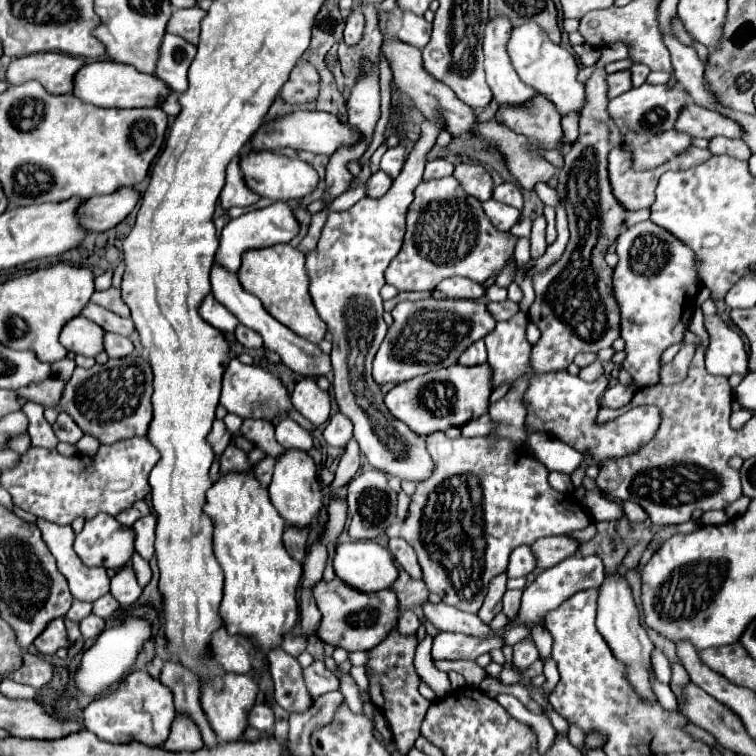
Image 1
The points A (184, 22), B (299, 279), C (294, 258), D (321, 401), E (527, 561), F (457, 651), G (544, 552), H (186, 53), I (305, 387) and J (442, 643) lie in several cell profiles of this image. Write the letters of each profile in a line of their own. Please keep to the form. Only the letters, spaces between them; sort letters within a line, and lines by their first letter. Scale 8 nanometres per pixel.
A
B C
D I
E
F J
G
H

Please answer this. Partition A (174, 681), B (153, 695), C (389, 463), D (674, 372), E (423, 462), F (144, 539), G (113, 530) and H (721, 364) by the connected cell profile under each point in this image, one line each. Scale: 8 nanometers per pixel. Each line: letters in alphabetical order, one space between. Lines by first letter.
A
B
C E
D
F
G
H

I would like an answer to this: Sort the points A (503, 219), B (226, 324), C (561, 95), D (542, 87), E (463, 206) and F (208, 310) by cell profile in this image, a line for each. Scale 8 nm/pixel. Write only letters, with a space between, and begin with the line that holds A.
A
B F
C D
E

